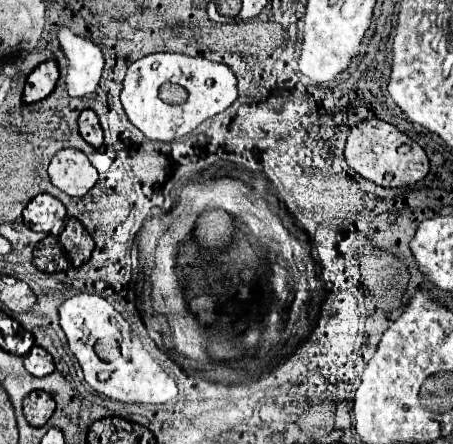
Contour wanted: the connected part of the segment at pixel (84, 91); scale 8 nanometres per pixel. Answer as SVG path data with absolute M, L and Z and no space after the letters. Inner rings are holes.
M60 29L58 39L70 63L66 77L68 93L72 97L90 95L98 87L104 67L104 55L100 47L84 37L74 35L70 29Z

